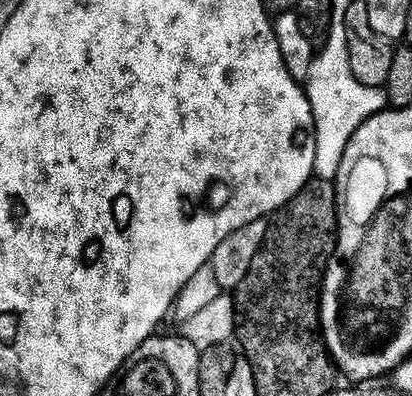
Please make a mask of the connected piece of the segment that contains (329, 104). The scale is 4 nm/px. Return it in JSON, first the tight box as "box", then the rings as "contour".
{"box":[307,33,363,180],"contour":[[[333,33],[327,46],[314,58],[307,80],[309,104],[313,116],[317,119],[315,175],[318,179],[336,180],[337,170],[341,167],[341,158],[358,134],[357,90],[362,90],[362,87],[363,84],[353,76],[353,70],[349,68],[349,42],[345,40],[344,34]]]}

